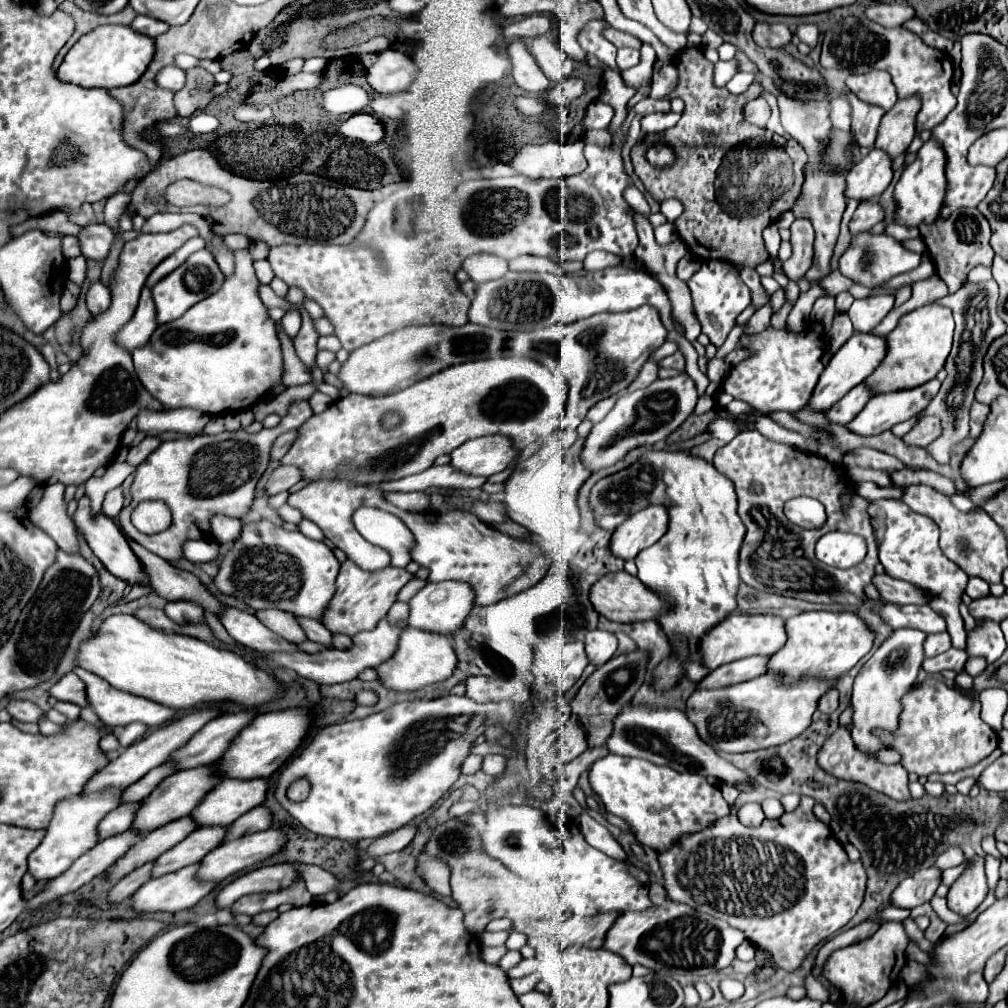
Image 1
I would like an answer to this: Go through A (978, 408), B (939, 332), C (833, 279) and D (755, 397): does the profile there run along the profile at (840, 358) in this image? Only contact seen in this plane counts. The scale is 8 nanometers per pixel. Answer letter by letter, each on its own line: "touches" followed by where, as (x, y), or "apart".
A: apart
B: touches (880, 361)
C: apart
D: touches (815, 386)

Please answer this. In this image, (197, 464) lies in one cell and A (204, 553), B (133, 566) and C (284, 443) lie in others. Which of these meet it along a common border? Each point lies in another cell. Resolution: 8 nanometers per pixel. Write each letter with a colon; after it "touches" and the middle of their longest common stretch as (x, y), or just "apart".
A: touches (190, 539)
B: touches (121, 530)
C: touches (277, 438)

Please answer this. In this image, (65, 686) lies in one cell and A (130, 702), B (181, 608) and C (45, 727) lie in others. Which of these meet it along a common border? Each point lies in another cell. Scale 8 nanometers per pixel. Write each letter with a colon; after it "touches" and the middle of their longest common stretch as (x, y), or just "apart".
A: touches (83, 685)
B: apart
C: apart

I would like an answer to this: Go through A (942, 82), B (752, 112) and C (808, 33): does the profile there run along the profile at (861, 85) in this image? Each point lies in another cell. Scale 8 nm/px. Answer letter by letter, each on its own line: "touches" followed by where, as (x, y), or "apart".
A: touches (882, 70)
B: apart
C: apart

